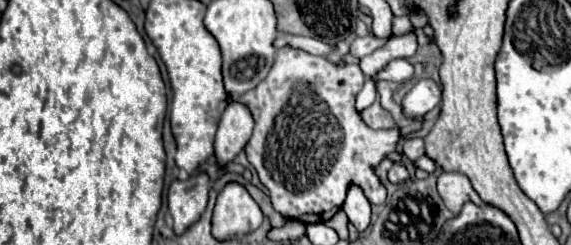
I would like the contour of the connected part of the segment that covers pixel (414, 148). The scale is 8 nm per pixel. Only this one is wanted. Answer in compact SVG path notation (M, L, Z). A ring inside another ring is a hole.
M411 139L409 143L405 141L403 151L405 151L405 155L407 155L411 161L419 159L419 157L425 153L425 149L423 149L423 141L421 141L421 139Z

